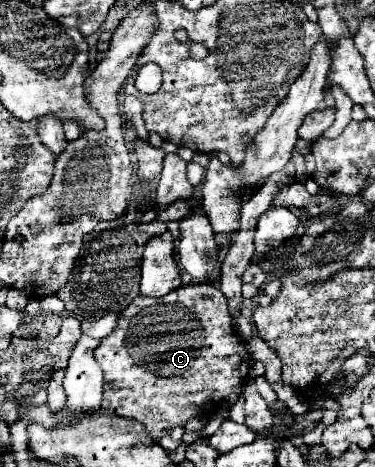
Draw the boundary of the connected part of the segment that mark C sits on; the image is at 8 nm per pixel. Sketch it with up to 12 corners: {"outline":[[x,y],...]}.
{"outline":[[213,284],[137,296],[95,348],[103,412],[161,432],[241,394]]}

